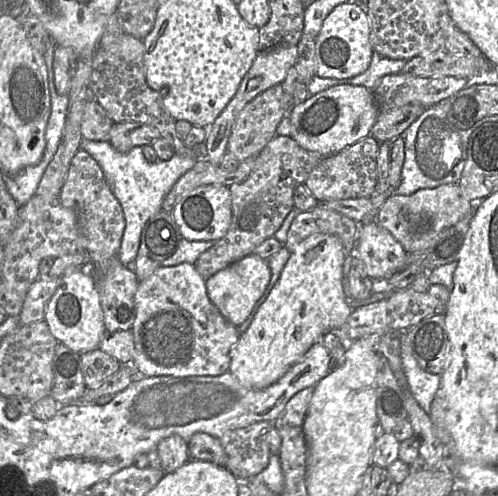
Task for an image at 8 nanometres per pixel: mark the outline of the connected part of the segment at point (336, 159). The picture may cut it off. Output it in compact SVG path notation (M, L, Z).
M371 135L338 153L326 156L309 174L304 185L320 201L371 197L378 183L377 156L380 142Z

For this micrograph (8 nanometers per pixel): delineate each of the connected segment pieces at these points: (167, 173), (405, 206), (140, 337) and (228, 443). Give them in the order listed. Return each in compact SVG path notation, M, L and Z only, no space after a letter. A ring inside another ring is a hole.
M82 139L81 147L99 163L115 197L121 204L126 226L118 257L124 265L133 264L139 251L144 226L153 216L162 211L165 197L178 179L198 162L206 162L207 148L200 144L191 148L191 154L174 155L170 160L150 163L145 159L141 147L134 147L126 153L120 153L109 142L88 139Z
M445 184L410 195L393 194L384 200L371 220L389 231L409 254L427 248L445 229L468 216L476 203L463 196L458 184Z
M181 263L161 266L139 282L135 295L136 317L131 328L134 339L131 365L138 376L219 376L229 371L230 353L241 333L212 303L205 281L194 264Z
M261 421L228 431L219 437L227 455L224 467L237 480L248 480L268 466L271 451L266 434L273 427L272 421Z

